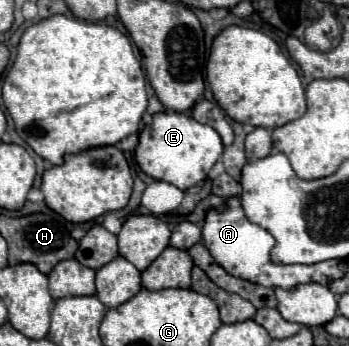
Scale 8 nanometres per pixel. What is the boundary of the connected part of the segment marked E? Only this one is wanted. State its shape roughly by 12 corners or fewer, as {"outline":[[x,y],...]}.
{"outline":[[155,113],[139,133],[145,175],[187,191],[221,157],[213,127]]}

